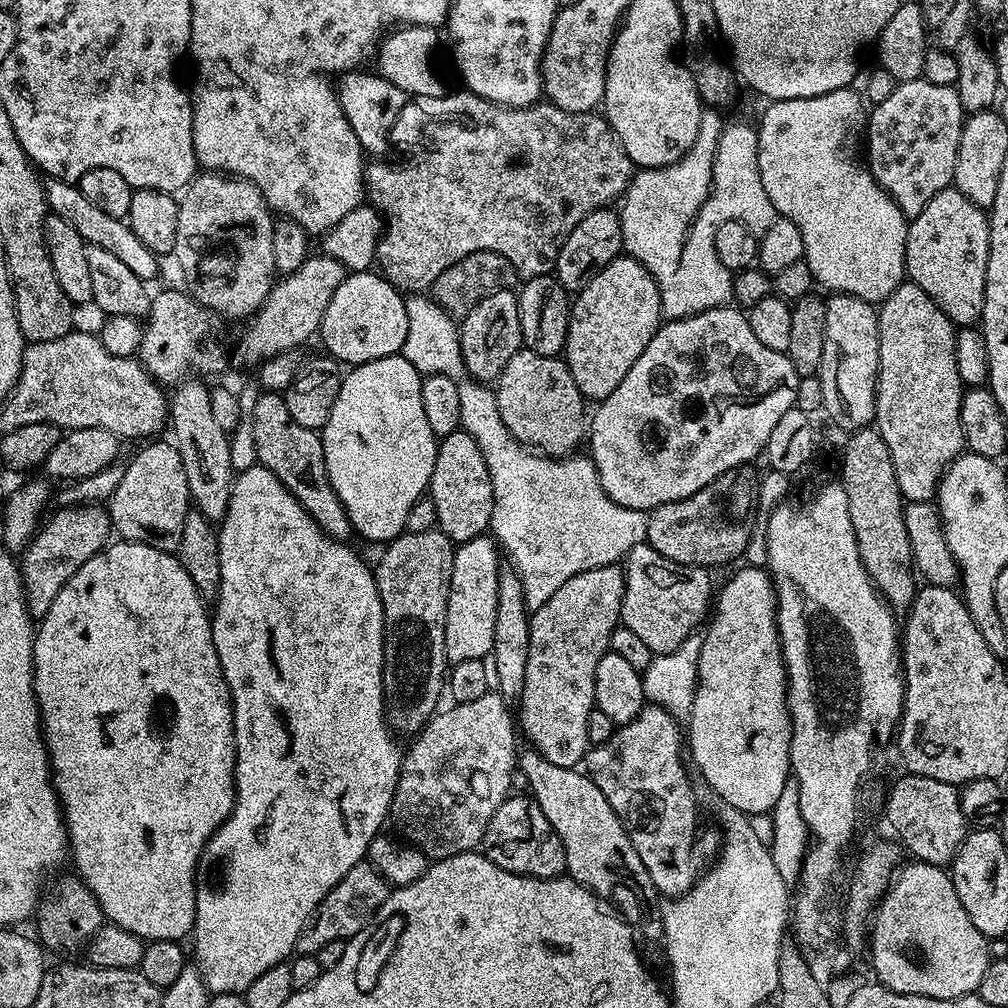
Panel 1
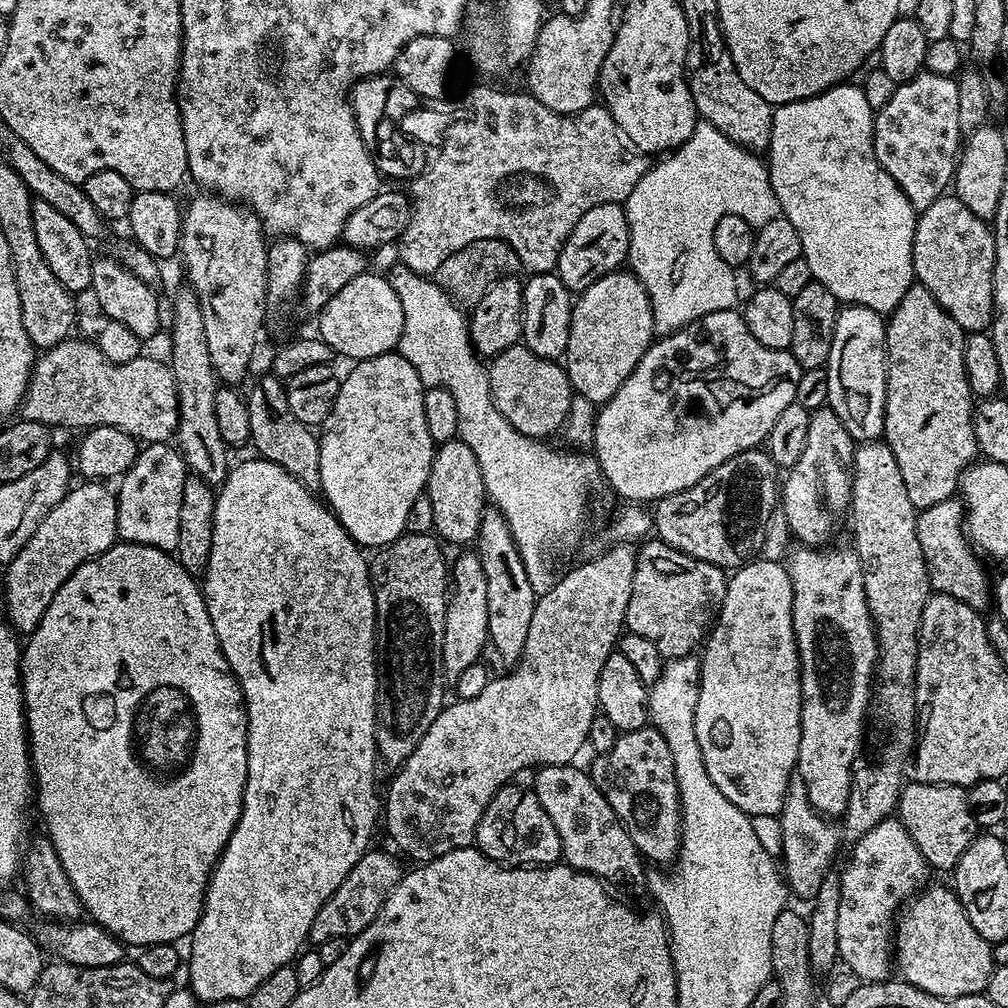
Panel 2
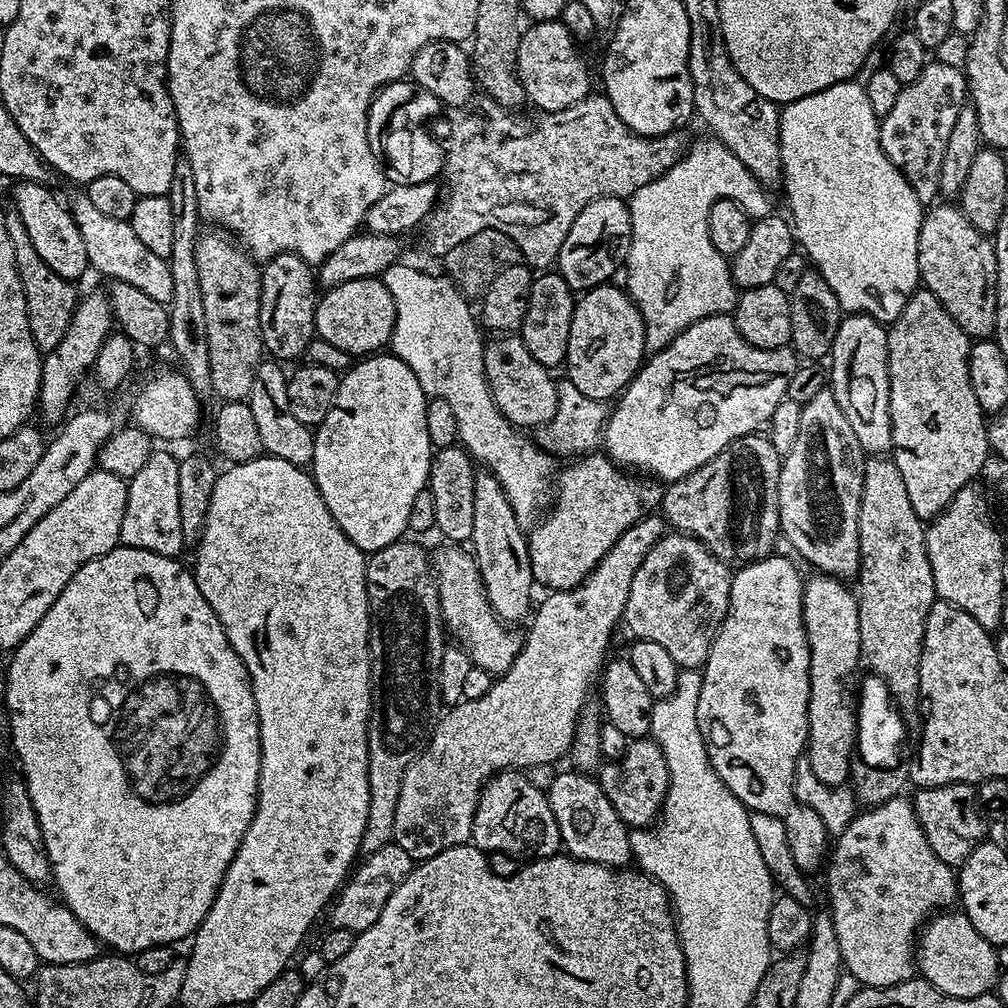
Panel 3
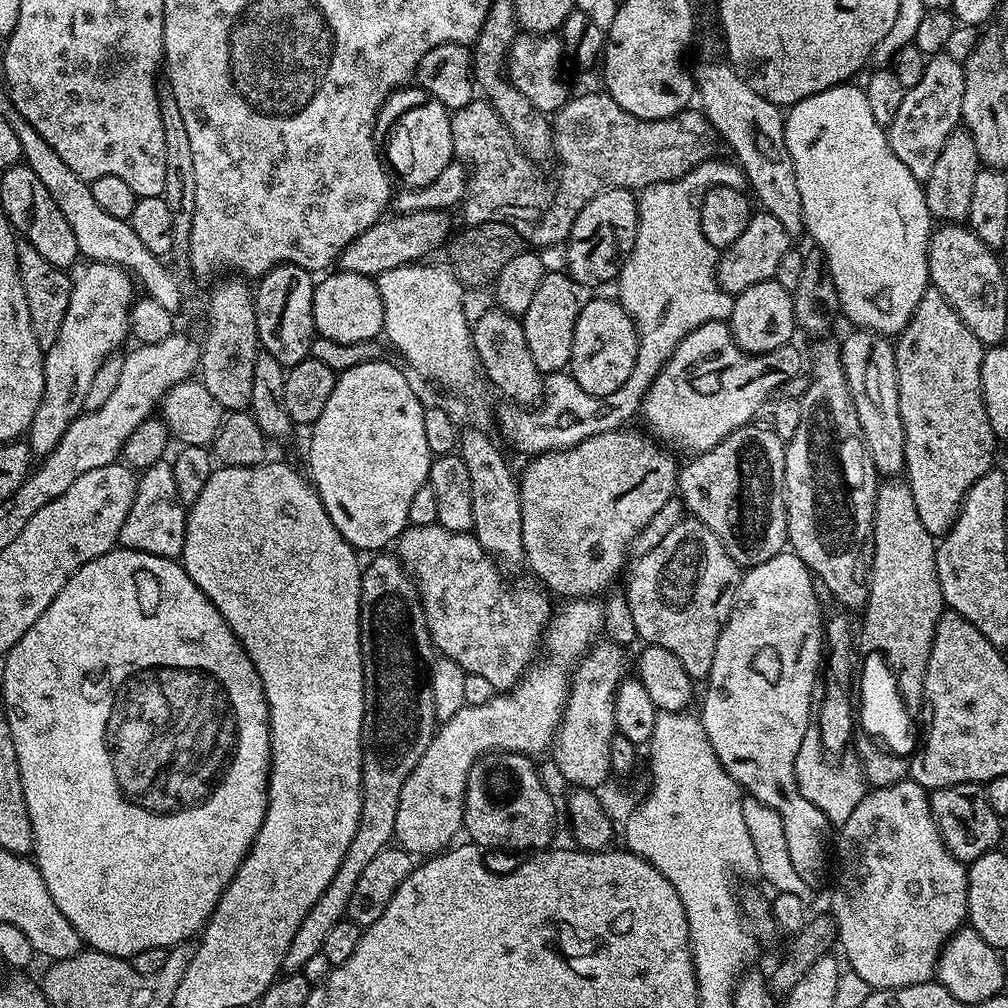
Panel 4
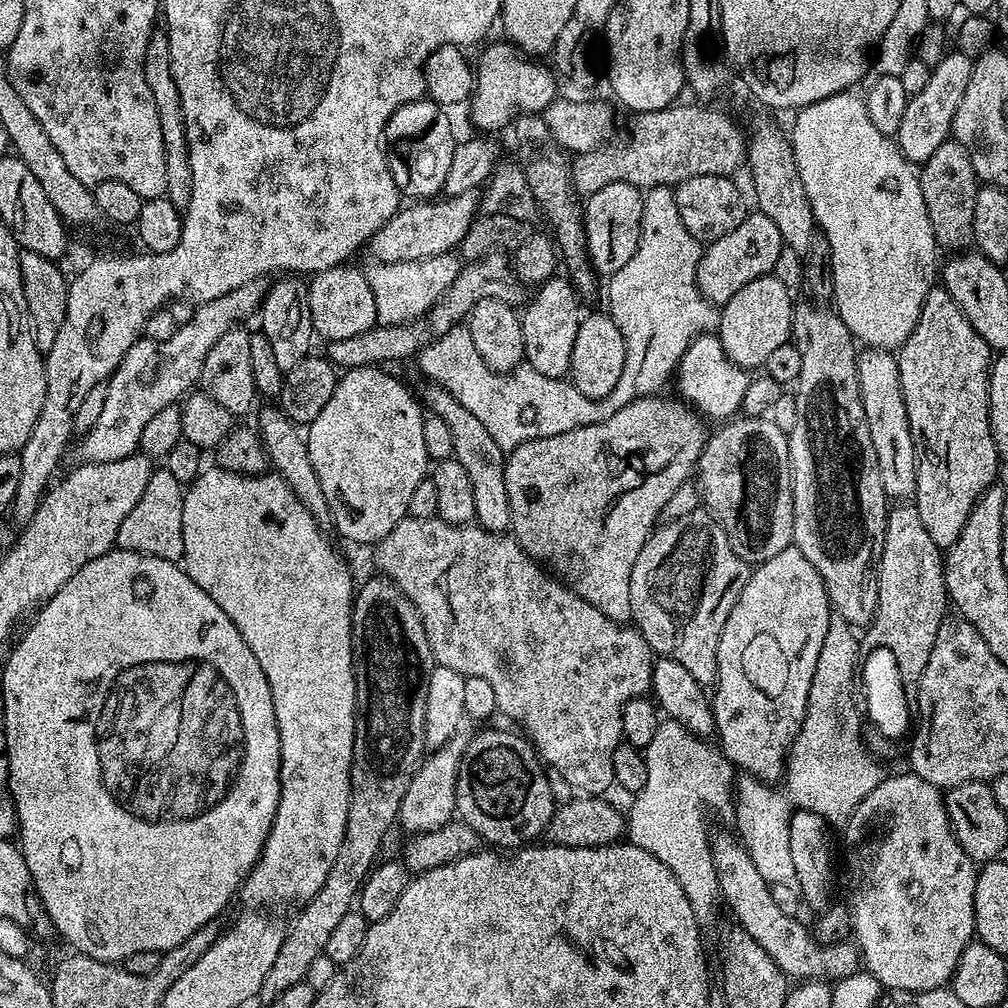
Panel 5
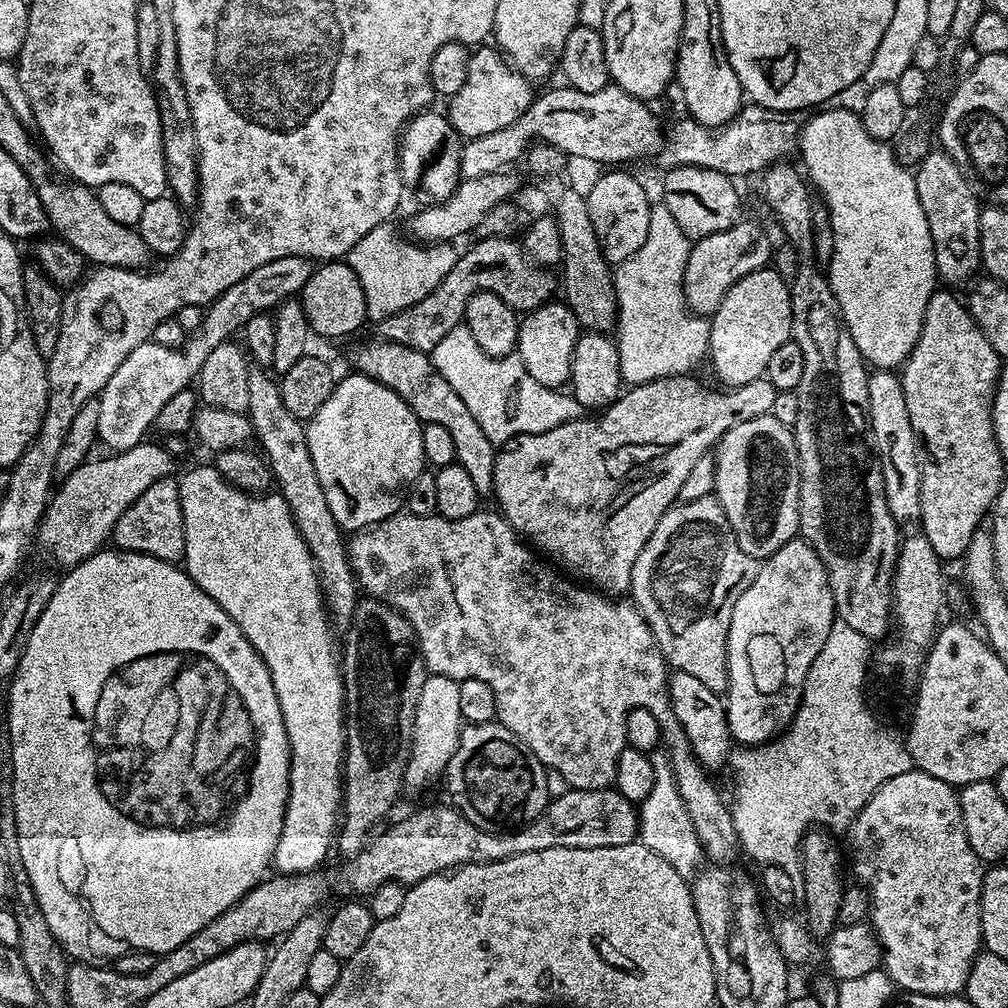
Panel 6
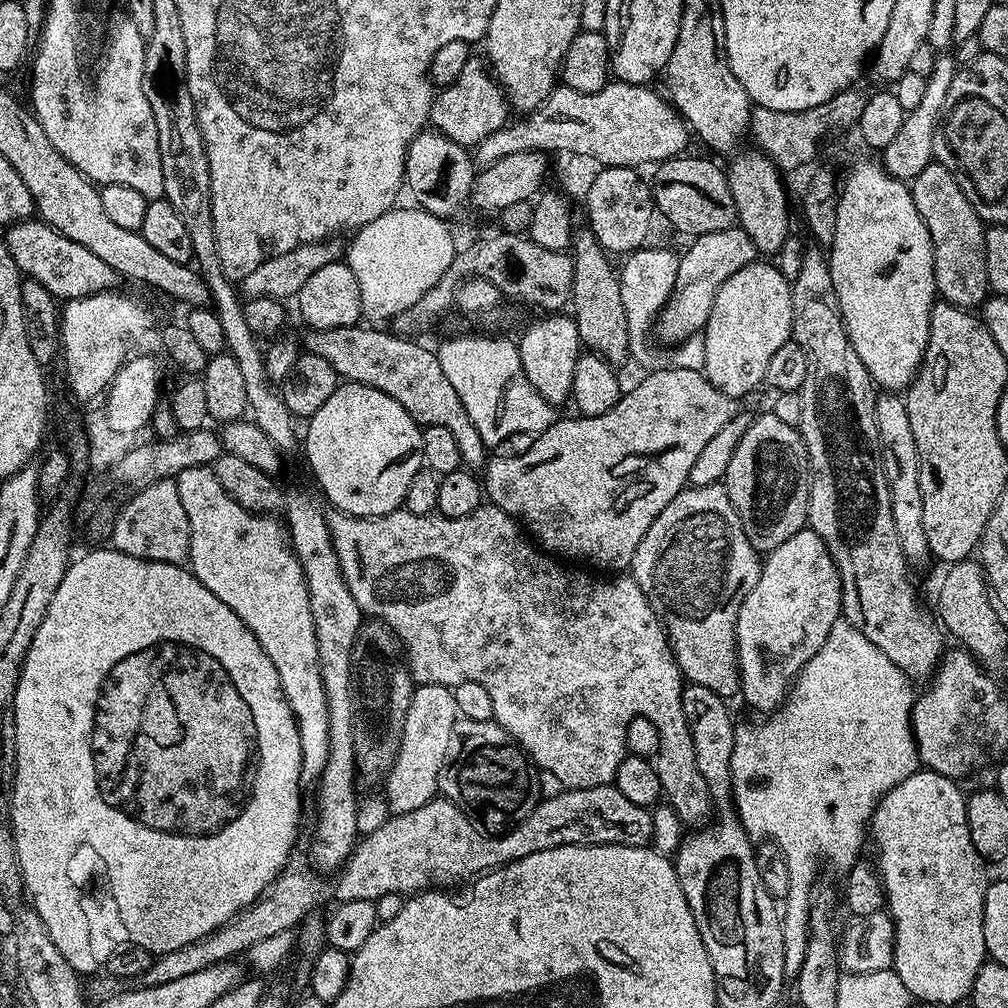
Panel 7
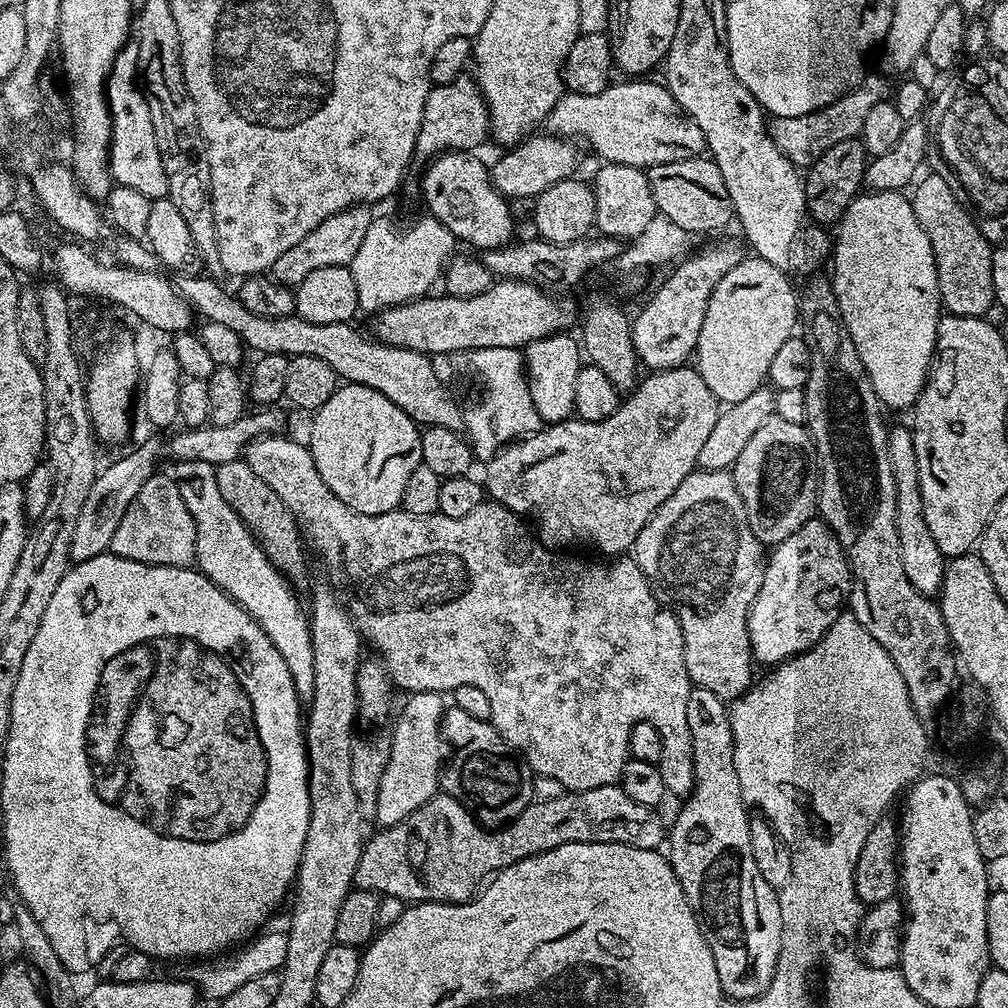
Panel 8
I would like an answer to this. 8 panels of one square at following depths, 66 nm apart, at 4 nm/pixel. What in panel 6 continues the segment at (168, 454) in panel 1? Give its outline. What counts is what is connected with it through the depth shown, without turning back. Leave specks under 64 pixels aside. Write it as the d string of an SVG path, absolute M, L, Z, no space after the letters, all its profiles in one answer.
M172 478L154 482L154 486L145 490L142 498L130 505L122 518L118 518L116 527L112 529L111 539L114 544L116 540L115 547L121 552L137 552L159 560L183 561L186 534L179 483Z

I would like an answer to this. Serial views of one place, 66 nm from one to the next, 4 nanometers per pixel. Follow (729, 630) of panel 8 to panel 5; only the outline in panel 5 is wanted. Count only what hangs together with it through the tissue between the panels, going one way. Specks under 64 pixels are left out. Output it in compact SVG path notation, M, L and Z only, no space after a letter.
M703 507L695 508L690 514L682 514L682 518L678 518L674 522L669 524L661 523L653 531L652 537L646 542L646 546L642 546L642 550L638 554L638 562L634 562L634 570L630 574L631 623L636 631L642 634L642 638L646 638L646 642L651 646L653 653L657 657L665 656L674 662L680 663L686 670L690 670L690 674L694 678L698 678L698 682L702 685L715 685L716 675L718 674L718 642L722 638L722 630L726 626L726 618L730 618L730 610L734 610L734 602L738 602L749 575L750 565L742 558L738 558L738 554L734 554L734 546L730 546L730 538L726 534L724 527L716 521L716 517Z

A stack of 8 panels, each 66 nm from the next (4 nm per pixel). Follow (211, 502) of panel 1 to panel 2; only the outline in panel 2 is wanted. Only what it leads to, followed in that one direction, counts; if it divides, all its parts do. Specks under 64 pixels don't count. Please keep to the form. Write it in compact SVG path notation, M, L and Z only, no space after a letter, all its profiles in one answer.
M183 286L172 300L172 360L170 367L176 379L178 394L178 414L180 421L174 437L180 455L191 475L201 476L207 484L219 486L228 477L229 445L225 444L218 430L218 421L214 415L214 402L218 381L216 371L210 362L210 350L206 350L206 326L202 322L202 310L196 297L196 290Z

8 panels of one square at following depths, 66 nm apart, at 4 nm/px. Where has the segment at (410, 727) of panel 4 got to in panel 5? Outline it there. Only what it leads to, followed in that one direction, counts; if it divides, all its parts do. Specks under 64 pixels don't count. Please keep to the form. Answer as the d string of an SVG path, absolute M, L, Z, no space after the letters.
M376 574L373 580L357 587L352 601L352 665L356 679L356 725L354 726L354 754L350 766L350 810L346 818L346 834L342 834L342 846L338 846L338 858L334 858L334 866L330 866L330 874L326 874L326 882L299 909L292 924L287 925L282 947L274 957L274 963L262 981L262 990L258 1000L267 1006L282 994L289 986L306 980L306 970L310 970L314 958L322 955L330 934L338 926L342 914L353 911L358 900L360 885L377 863L376 855L388 836L388 831L399 821L400 807L410 786L411 778L420 767L426 752L424 742L424 723L426 722L426 686L428 674L432 671L432 651L426 638L426 630L422 626L422 618L418 610L402 594L397 584L383 575Z

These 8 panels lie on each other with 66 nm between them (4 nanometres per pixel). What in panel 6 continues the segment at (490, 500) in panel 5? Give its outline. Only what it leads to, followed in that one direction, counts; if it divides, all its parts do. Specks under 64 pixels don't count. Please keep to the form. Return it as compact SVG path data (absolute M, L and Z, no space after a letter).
M372 338L369 344L360 344L352 352L352 360L356 363L355 371L362 376L369 376L382 386L394 390L410 410L424 424L437 424L442 426L454 438L454 450L456 451L456 463L470 474L474 486L478 489L478 494L482 498L493 495L494 486L494 462L498 451L497 445L486 438L482 426L478 426L474 414L470 414L466 402L458 398L454 391L454 386L434 366L431 355L427 352L419 352L410 346L395 344L389 340Z

